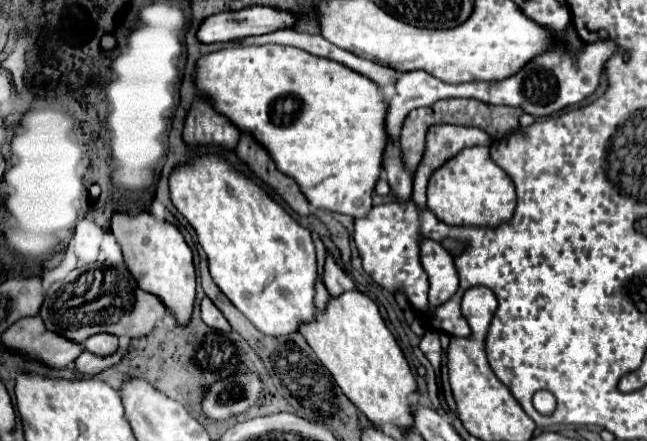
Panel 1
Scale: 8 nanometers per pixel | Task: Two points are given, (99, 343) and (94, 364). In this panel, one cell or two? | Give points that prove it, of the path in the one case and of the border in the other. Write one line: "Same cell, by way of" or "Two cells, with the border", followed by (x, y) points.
Two cells, with the border (85, 349), (88, 352), (91, 352), (93, 355), (97, 354), (100, 356), (108, 357), (110, 354), (115, 354), (116, 350), (118, 350), (121, 344)

